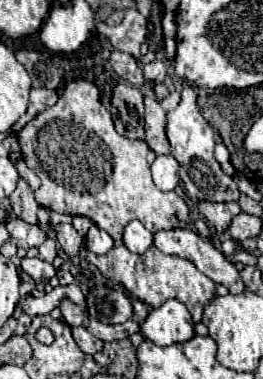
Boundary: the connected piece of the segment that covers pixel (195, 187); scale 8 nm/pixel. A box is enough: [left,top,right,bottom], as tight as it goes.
[167,84,240,202]

